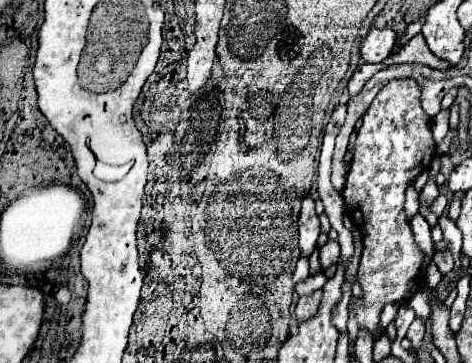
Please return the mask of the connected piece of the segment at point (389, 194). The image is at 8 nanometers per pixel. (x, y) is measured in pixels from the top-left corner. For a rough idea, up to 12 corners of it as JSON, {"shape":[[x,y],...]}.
{"shape":[[414,79],[362,115],[342,191],[362,233],[356,321],[420,291],[406,185],[436,143]]}

